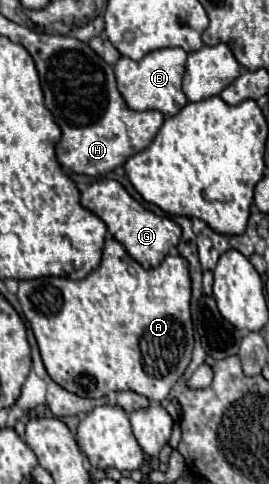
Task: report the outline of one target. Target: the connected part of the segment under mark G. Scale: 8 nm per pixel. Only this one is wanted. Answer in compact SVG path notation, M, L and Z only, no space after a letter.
M104 178L104 180L96 180L92 182L84 192L82 192L82 198L80 198L82 206L88 208L90 212L94 212L98 218L104 220L104 224L108 226L110 234L122 242L128 250L128 254L138 260L144 268L156 268L164 258L166 254L170 252L170 248L174 248L182 236L182 228L166 218L166 216L158 216L150 210L146 210L140 202L136 202L128 192L126 188L116 182L116 180L110 180L110 178Z

